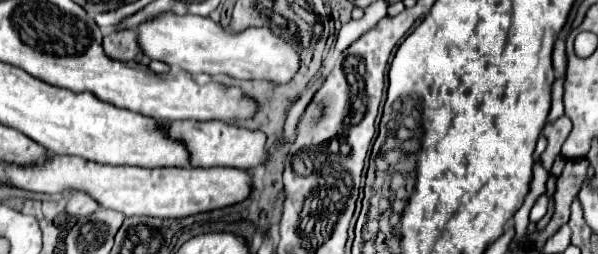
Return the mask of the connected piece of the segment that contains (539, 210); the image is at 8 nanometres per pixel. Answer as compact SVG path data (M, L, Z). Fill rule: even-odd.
M546 191L545 194L538 198L537 204L535 204L535 206L533 206L533 210L531 210L531 216L529 216L529 220L531 220L531 222L539 222L539 220L543 218L547 212L548 202Z

